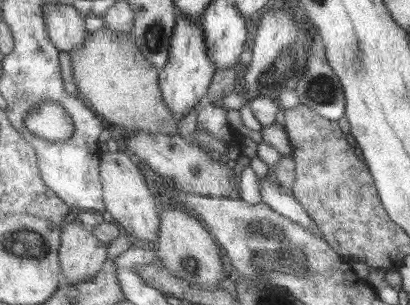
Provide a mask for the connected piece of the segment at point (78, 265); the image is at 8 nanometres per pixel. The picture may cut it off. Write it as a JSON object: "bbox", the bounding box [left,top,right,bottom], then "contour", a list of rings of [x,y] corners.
{"bbox":[60,222,108,284],"contour":[[[82,222],[66,224],[62,230],[60,260],[68,284],[82,284],[96,278],[108,262],[108,246],[104,246],[98,236],[92,234],[92,228]]]}

